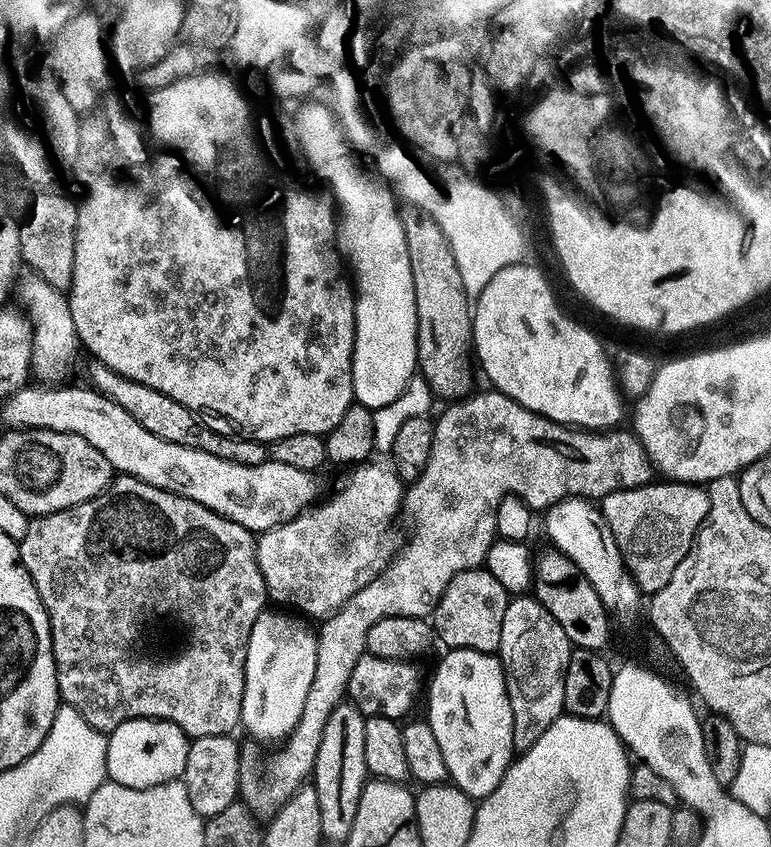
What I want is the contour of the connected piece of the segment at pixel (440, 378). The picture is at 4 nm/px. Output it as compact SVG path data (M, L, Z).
M413 227L410 231L410 254L414 262L414 278L416 279L416 364L418 376L424 379L432 396L444 406L470 406L486 392L484 379L484 363L480 357L480 347L476 341L474 326L474 292L466 286L466 278L462 278L462 270L454 266L454 258L450 258L450 250L444 245L444 239L436 228Z

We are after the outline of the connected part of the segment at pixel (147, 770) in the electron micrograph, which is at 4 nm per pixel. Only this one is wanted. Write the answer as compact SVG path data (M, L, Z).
M142 718L122 722L111 729L108 738L108 774L117 784L134 786L154 786L162 778L184 775L190 762L190 750L194 737L186 726L170 718Z

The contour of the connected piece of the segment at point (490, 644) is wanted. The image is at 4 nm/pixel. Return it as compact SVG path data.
M477 562L459 568L439 587L430 619L438 634L442 634L445 645L452 648L495 649L502 638L502 618L506 618L509 603L509 593L504 591L483 563Z

